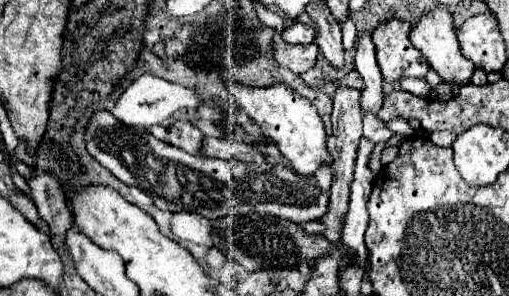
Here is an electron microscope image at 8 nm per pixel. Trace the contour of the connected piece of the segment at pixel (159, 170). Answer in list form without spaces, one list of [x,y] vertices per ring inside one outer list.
[[[99,111],[87,125],[87,151],[107,167],[119,181],[145,191],[153,203],[171,213],[189,211],[207,219],[227,215],[275,215],[287,221],[317,221],[329,203],[329,195],[315,187],[313,179],[299,177],[291,167],[263,163],[243,163],[233,159],[195,157],[179,147],[163,143],[151,133],[127,129],[109,111]]]

